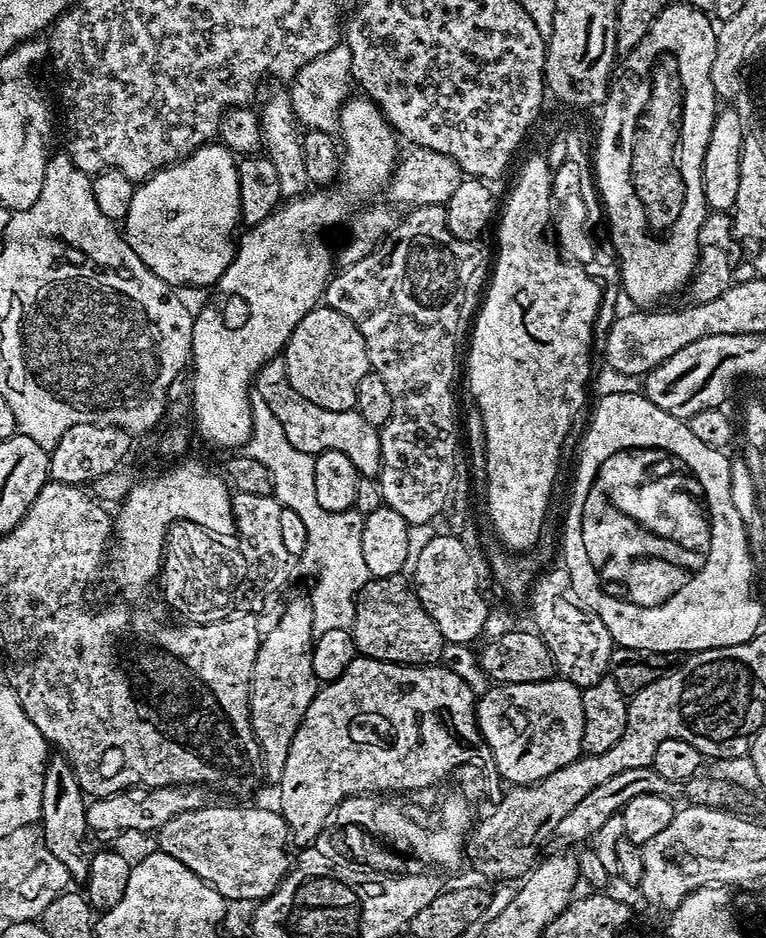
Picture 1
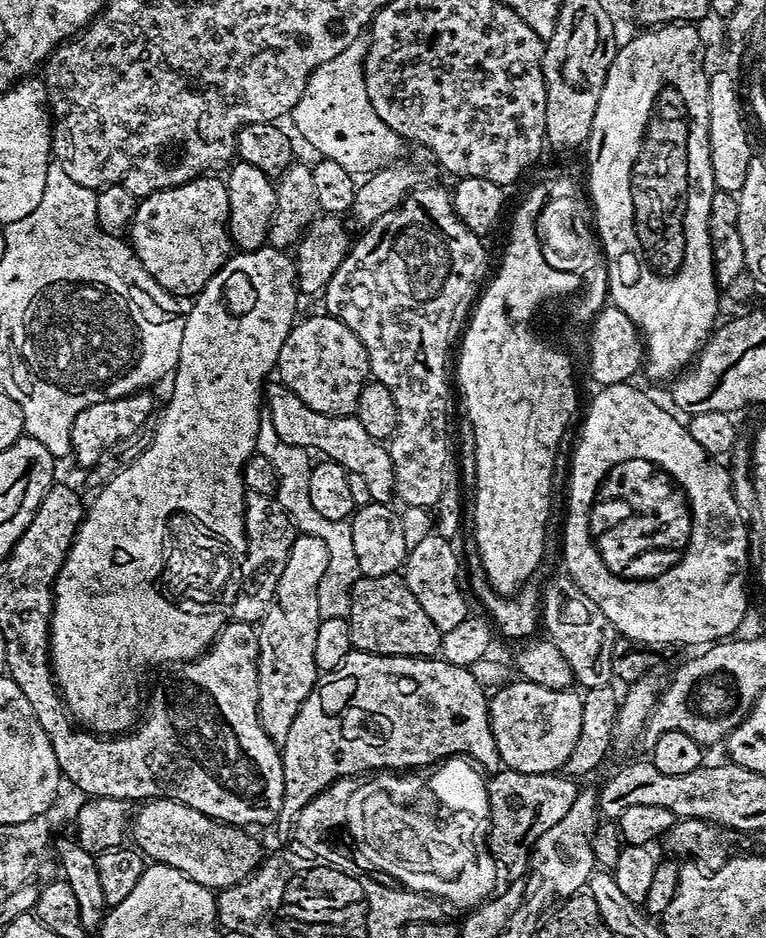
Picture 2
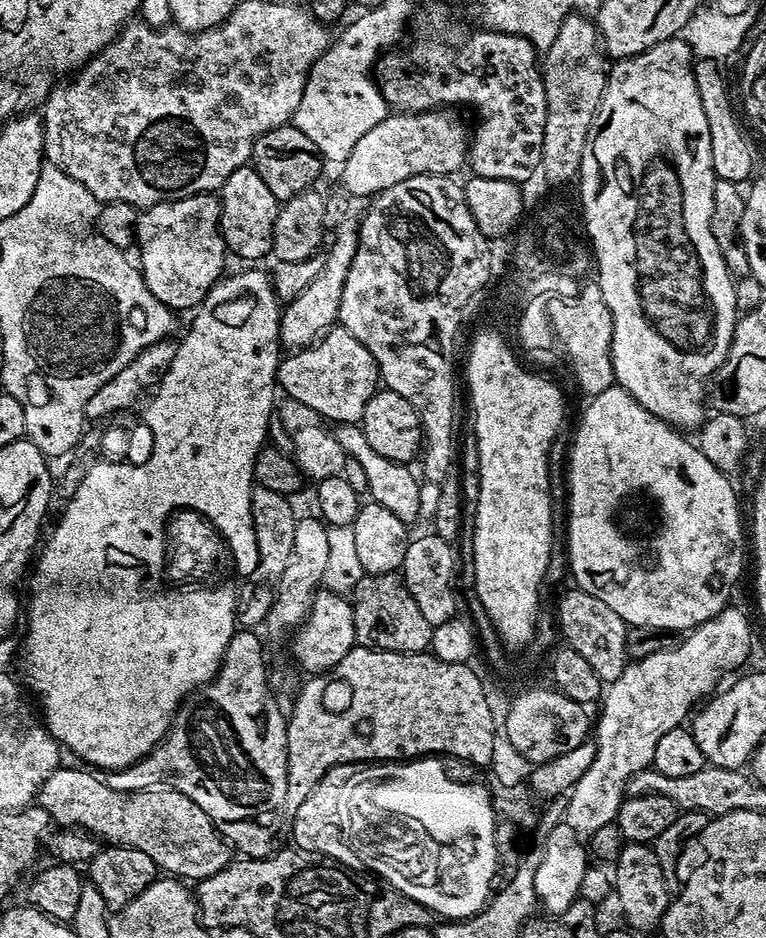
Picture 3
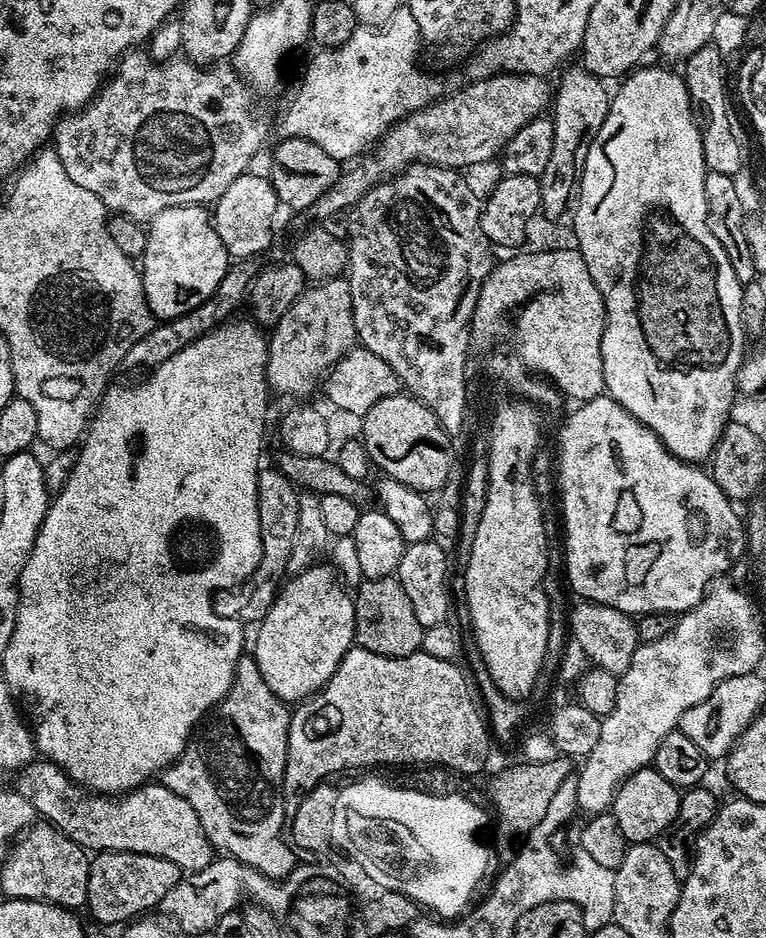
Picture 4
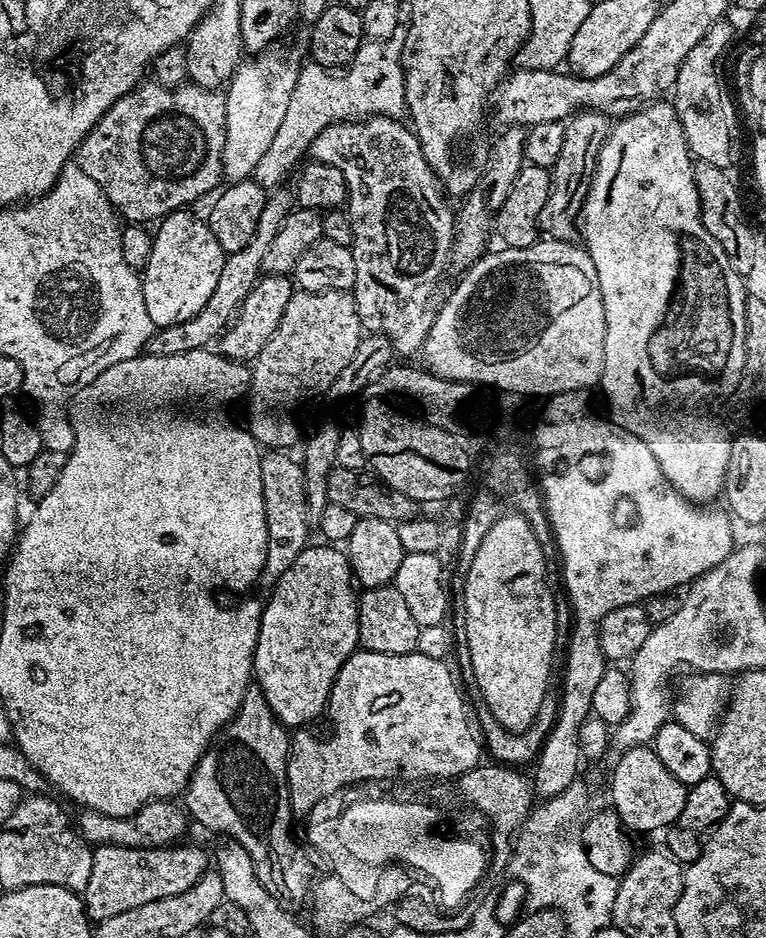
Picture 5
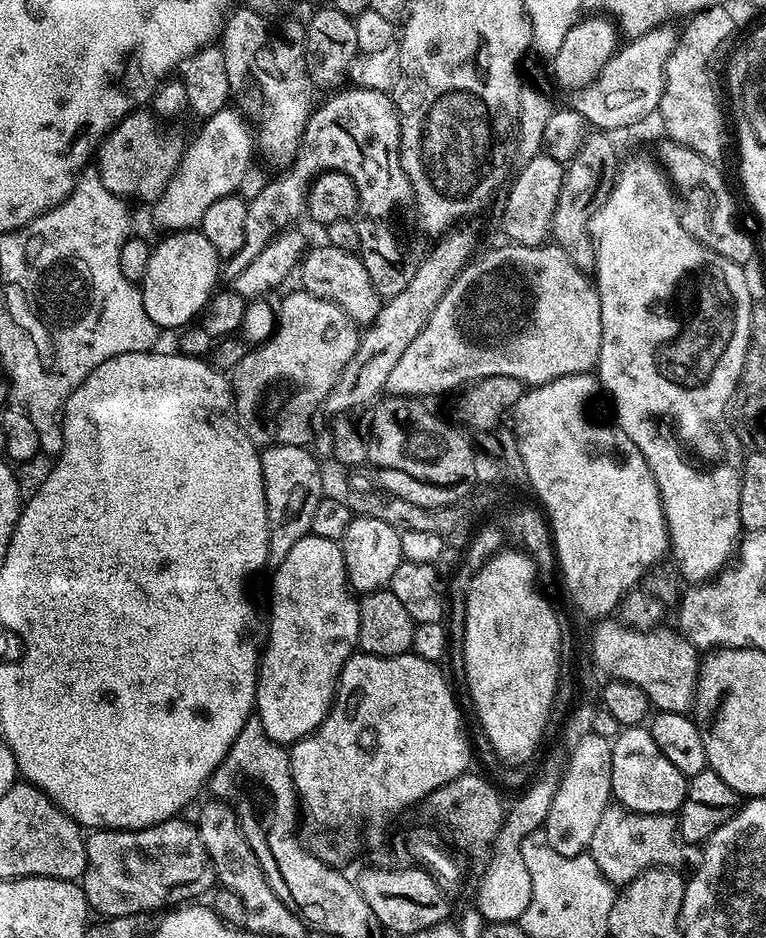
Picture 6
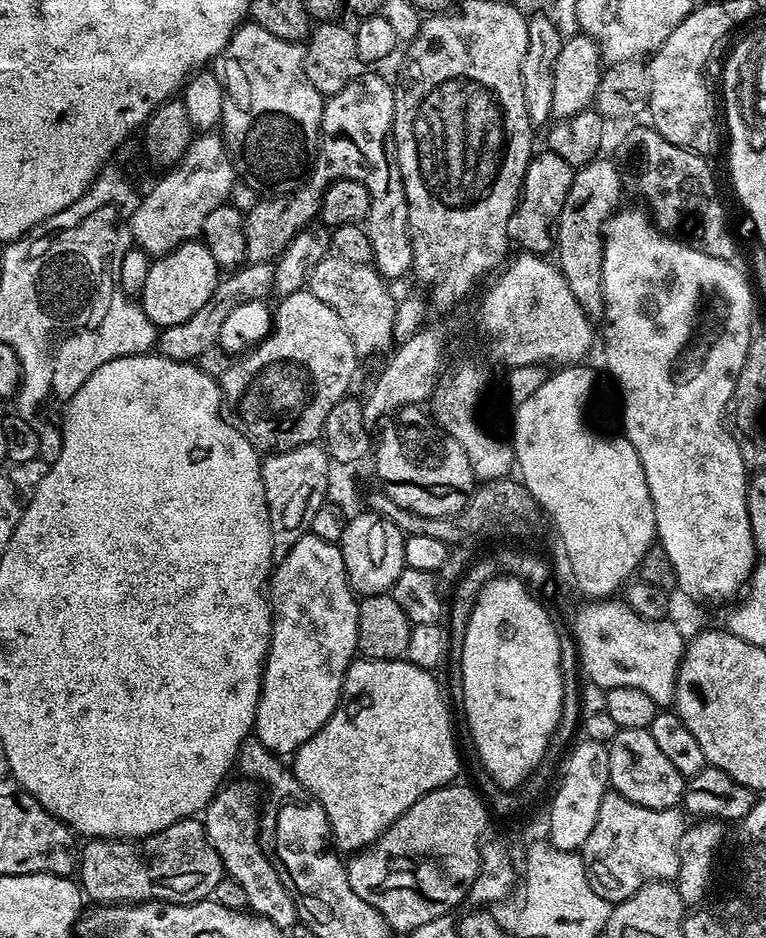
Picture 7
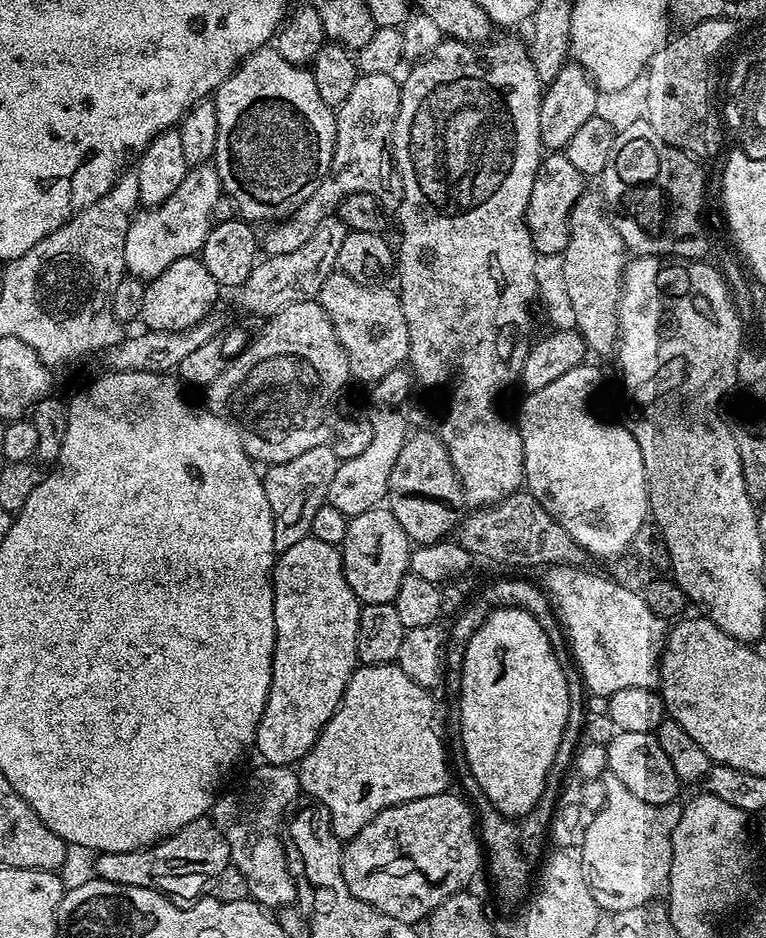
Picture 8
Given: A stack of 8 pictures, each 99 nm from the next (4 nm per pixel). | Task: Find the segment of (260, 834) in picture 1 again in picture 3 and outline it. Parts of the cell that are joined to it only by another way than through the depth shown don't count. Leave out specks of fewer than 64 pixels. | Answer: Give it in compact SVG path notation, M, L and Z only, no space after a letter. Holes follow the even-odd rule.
M58 767L40 787L35 803L48 811L48 819L53 825L79 828L112 846L142 850L142 854L150 854L161 873L184 882L210 878L230 863L228 841L212 824L206 810L194 806L186 794L171 790L110 790L105 779L100 777L99 780L93 771L80 768Z

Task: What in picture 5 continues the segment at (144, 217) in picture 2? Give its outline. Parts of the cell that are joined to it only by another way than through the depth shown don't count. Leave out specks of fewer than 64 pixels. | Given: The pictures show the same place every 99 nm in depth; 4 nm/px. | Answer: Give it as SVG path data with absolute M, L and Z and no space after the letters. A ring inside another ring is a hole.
M177 210L163 217L154 228L150 262L142 270L146 314L150 314L152 325L165 328L194 318L206 306L206 298L214 294L225 255L218 238L192 210Z

